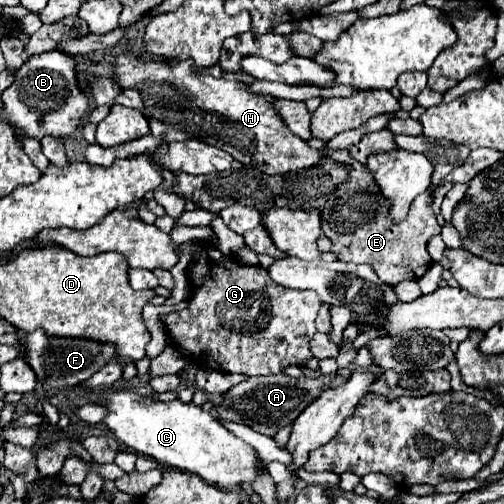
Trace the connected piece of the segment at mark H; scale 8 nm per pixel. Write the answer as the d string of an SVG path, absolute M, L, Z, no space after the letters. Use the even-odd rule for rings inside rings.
M121 53L113 63L113 81L121 89L113 103L139 109L149 121L151 133L165 141L187 141L191 137L219 147L245 167L267 175L315 167L321 153L293 135L273 107L271 95L255 95L237 81L215 79L207 71L195 69L191 61L139 61L131 53Z

